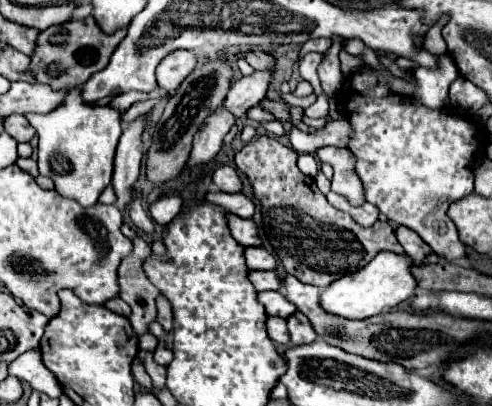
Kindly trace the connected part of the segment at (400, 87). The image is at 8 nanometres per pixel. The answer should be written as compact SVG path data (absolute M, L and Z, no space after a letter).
M440 54L438 68L422 68L420 66L420 68L414 70L414 76L416 76L414 84L392 78L394 92L404 94L404 96L414 94L428 108L446 108L446 106L450 106L450 100L448 100L450 80L456 80L460 76L454 62L450 60L450 56Z

